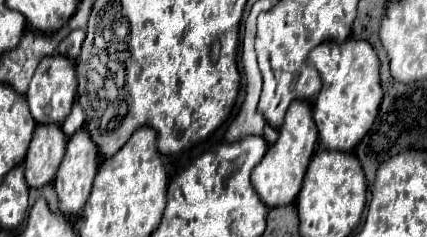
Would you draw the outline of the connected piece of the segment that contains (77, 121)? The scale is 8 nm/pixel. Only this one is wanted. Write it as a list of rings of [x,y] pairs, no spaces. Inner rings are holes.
[[[74,103],[74,107],[72,107],[72,113],[66,117],[66,121],[62,123],[62,129],[64,129],[64,133],[68,135],[68,137],[72,137],[78,129],[82,129],[84,127],[84,111],[82,111],[82,107],[78,105],[78,103]]]

